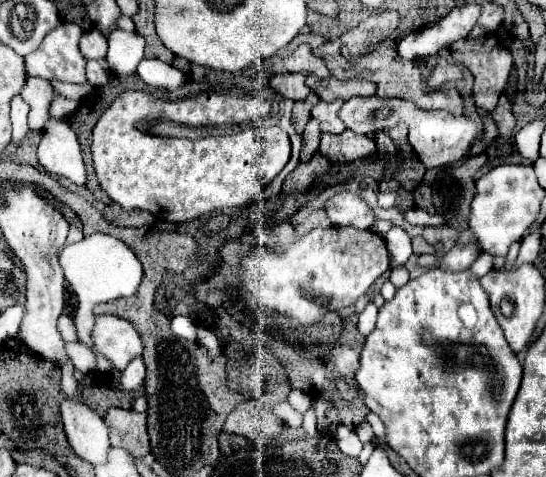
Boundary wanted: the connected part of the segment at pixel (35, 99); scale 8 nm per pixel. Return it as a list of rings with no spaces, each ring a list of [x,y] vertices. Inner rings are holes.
[[[29,77],[27,83],[25,83],[25,87],[21,89],[21,97],[31,105],[31,111],[29,111],[29,129],[31,131],[43,129],[47,117],[51,117],[49,107],[51,107],[51,101],[55,97],[51,83],[45,81],[45,79]]]

